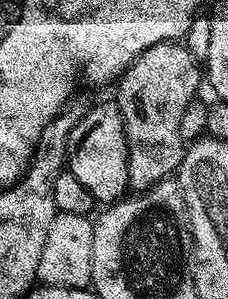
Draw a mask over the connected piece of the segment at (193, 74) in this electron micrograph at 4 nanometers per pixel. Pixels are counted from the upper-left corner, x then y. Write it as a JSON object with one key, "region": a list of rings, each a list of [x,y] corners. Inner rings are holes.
{"region":[[[168,40],[167,42],[159,42],[143,50],[143,54],[139,54],[134,58],[128,68],[121,73],[119,79],[116,81],[115,87],[117,87],[117,97],[115,97],[115,103],[121,116],[125,120],[125,137],[129,143],[129,188],[133,190],[144,190],[146,188],[152,188],[153,185],[158,184],[163,179],[172,177],[176,173],[177,169],[181,166],[181,159],[185,157],[185,150],[187,142],[179,134],[179,122],[183,122],[183,110],[187,110],[187,106],[192,102],[193,99],[198,95],[197,91],[200,90],[202,84],[203,88],[203,68],[199,61],[194,58],[191,53],[188,52],[184,43],[174,42]]]}

